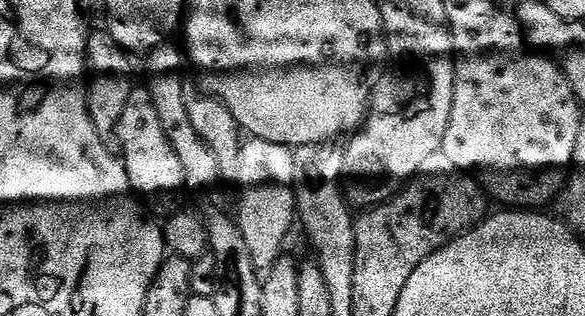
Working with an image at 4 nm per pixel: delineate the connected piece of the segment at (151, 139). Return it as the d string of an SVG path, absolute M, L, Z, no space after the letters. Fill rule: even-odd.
M134 86L131 90L131 98L127 98L127 106L123 106L123 115L119 117L115 144L121 147L119 156L125 165L130 189L138 197L173 196L180 188L186 187L183 166L179 163L171 142L167 142L163 126L159 126L159 114L155 111L155 104L151 102L148 87Z

